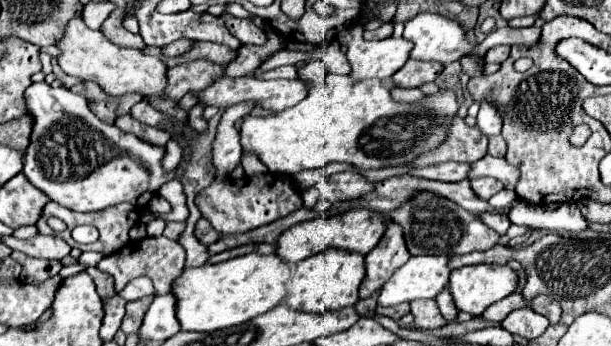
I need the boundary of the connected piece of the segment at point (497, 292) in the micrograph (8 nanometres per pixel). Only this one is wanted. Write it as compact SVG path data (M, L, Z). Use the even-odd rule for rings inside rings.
M468 265L454 269L450 291L458 311L482 315L492 303L512 295L518 275L508 265Z

